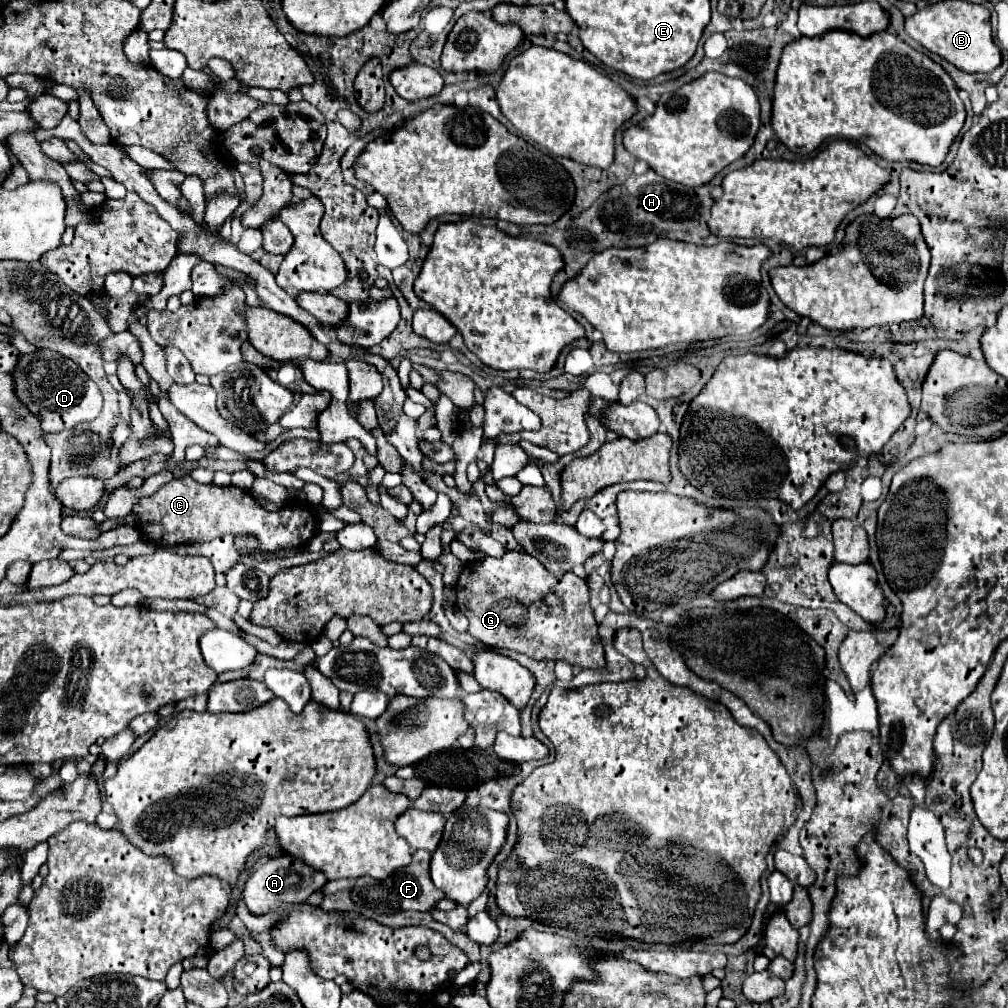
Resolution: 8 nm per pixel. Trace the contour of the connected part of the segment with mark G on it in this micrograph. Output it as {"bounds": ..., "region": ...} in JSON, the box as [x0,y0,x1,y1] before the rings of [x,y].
{"bounds":[457,551,605,669],"region":[[[507,551],[501,559],[485,557],[463,567],[457,581],[457,607],[469,619],[469,633],[481,643],[511,651],[535,649],[531,647],[533,643],[541,649],[541,659],[567,661],[569,665],[587,669],[605,667],[587,583],[571,573],[571,601],[555,609],[541,603],[541,597],[551,589],[553,581],[545,565],[529,553]]]}

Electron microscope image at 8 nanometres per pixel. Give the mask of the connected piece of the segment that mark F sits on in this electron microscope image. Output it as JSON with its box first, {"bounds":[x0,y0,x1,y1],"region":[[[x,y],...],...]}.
{"bounds":[351,851,445,915],"region":[[[415,851],[413,861],[407,867],[397,869],[393,875],[389,875],[383,881],[373,881],[369,877],[355,879],[351,889],[353,903],[357,907],[373,909],[383,915],[391,915],[399,911],[431,911],[435,903],[445,895],[437,887],[433,887],[433,881],[429,879],[429,859],[431,859],[429,851]]]}

